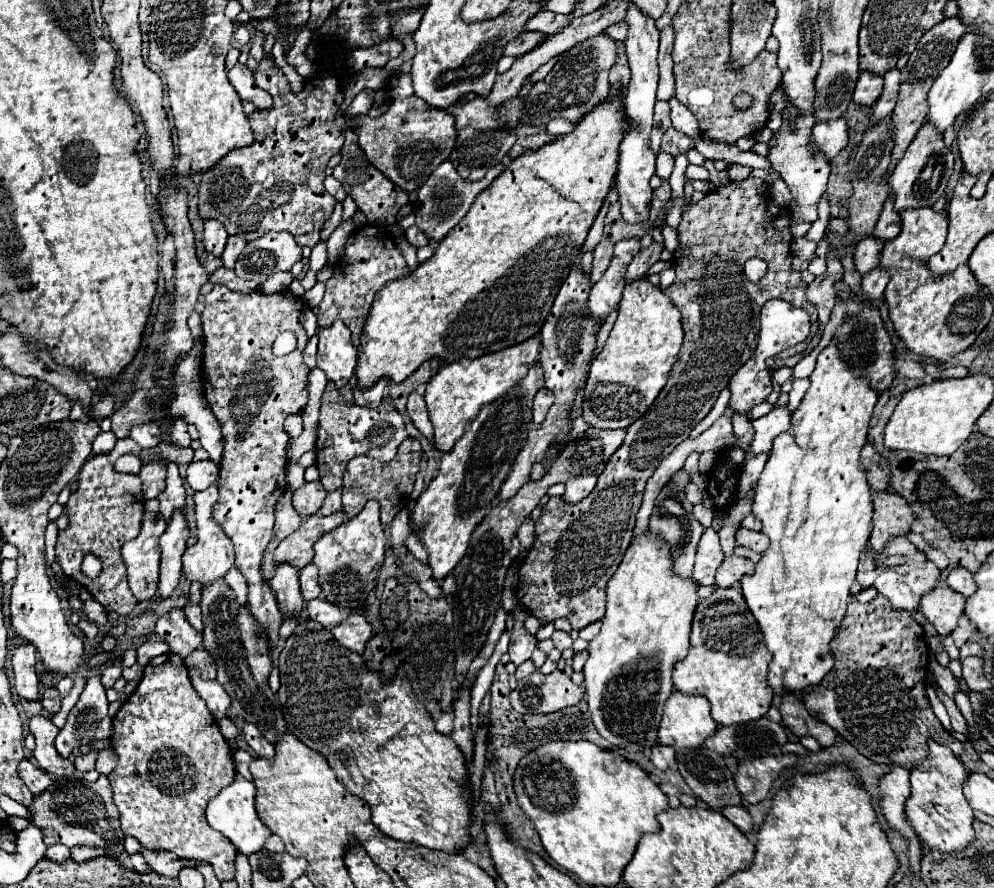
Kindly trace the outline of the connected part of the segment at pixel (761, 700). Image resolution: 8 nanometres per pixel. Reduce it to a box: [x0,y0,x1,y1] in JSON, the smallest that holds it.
[672,588,772,724]

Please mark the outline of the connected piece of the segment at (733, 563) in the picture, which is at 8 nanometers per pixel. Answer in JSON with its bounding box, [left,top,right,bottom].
[716,554,754,588]

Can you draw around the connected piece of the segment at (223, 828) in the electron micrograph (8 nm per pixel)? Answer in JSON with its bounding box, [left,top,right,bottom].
[206,774,272,856]

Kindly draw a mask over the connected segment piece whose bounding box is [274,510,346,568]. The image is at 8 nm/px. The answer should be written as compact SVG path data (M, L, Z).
M334 512L332 516L310 516L304 518L300 528L296 532L292 532L290 536L286 536L276 552L274 552L274 564L282 564L282 562L290 562L296 568L304 568L306 564L312 562L314 558L314 542L328 530L336 528L340 522L344 522L346 516L344 512Z

